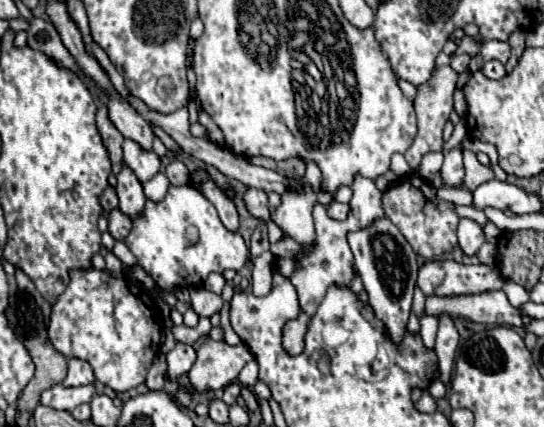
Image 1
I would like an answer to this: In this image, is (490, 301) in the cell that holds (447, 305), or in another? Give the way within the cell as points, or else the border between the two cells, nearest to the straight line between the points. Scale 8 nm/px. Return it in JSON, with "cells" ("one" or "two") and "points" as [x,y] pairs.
{"cells":"one","points":[[468,306]]}

